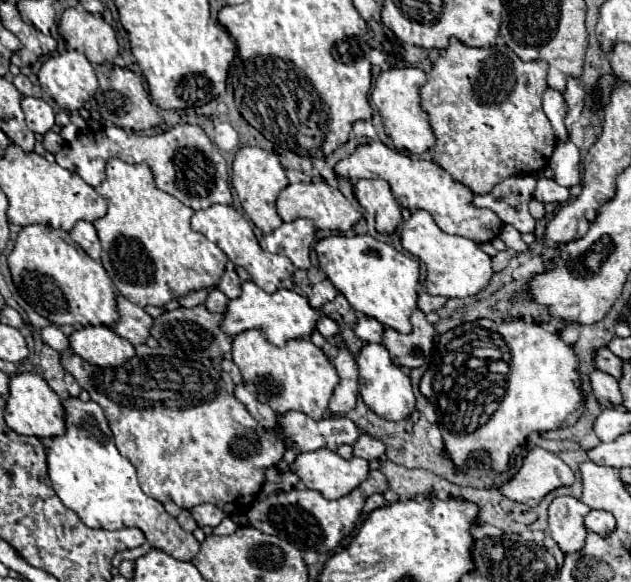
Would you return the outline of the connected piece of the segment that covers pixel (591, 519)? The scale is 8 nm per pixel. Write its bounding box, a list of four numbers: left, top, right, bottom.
[585,509,615,537]

